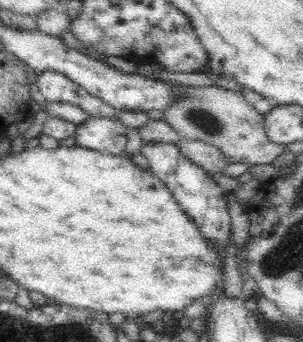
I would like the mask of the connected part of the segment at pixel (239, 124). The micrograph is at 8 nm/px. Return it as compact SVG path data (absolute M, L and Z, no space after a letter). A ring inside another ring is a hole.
M212 85L178 86L180 97L174 97L162 111L165 122L181 139L198 139L215 147L226 157L228 163L262 165L271 163L280 155L286 145L272 143L264 129L264 116L246 103L241 93Z

